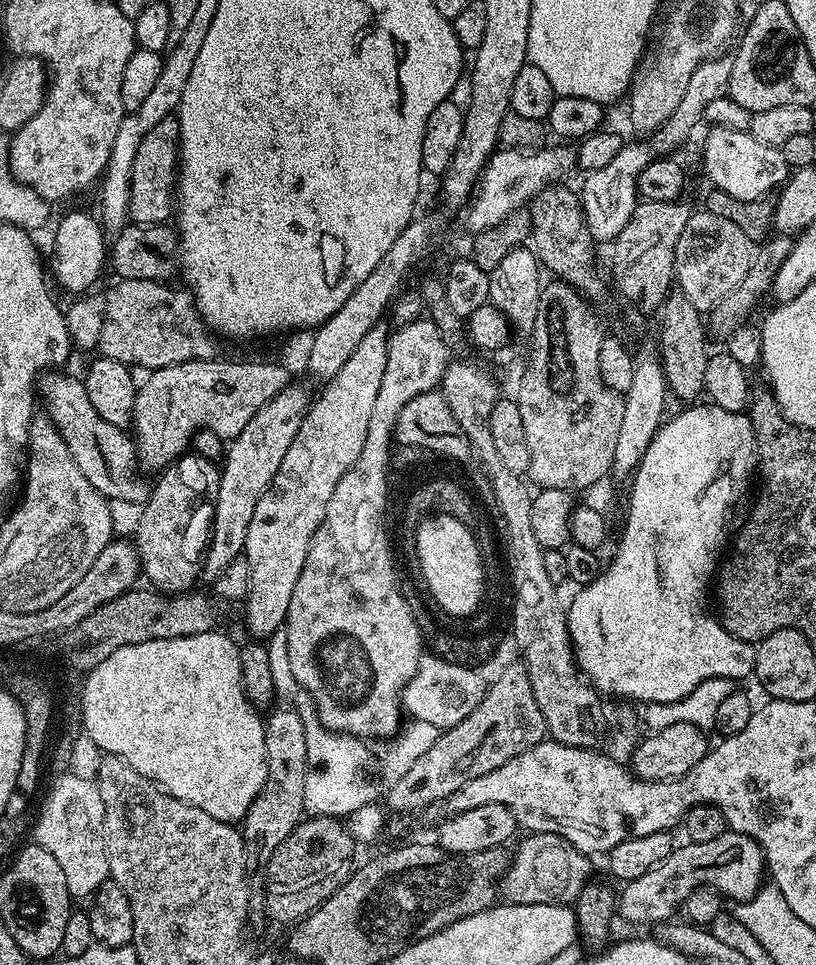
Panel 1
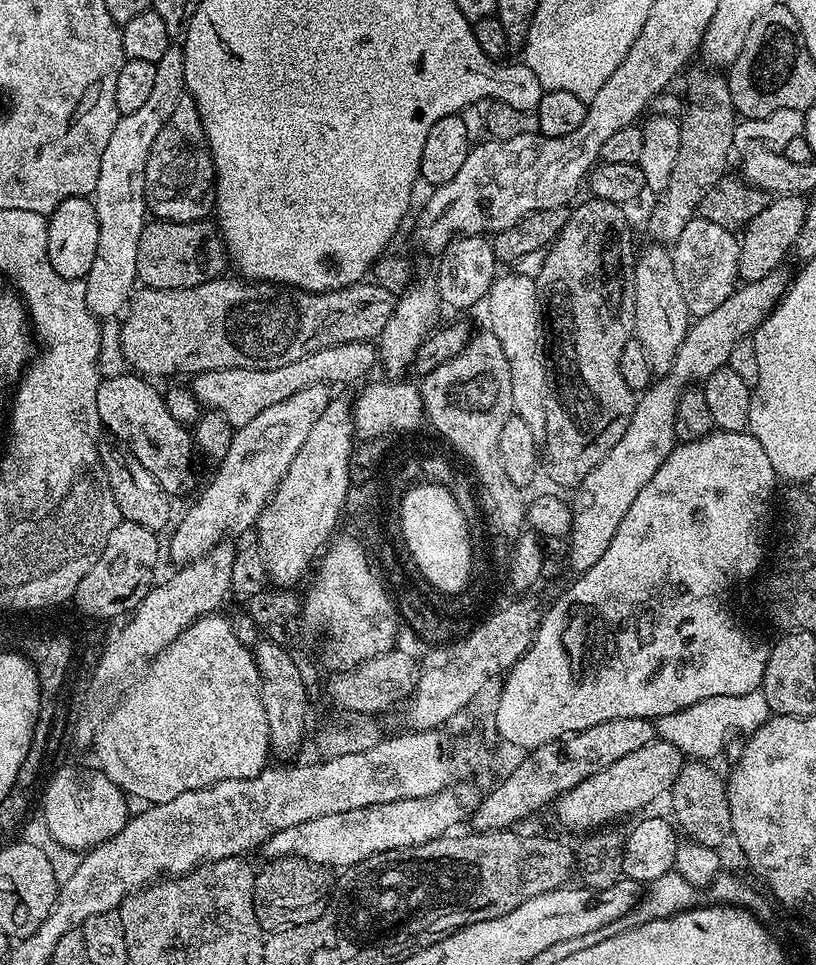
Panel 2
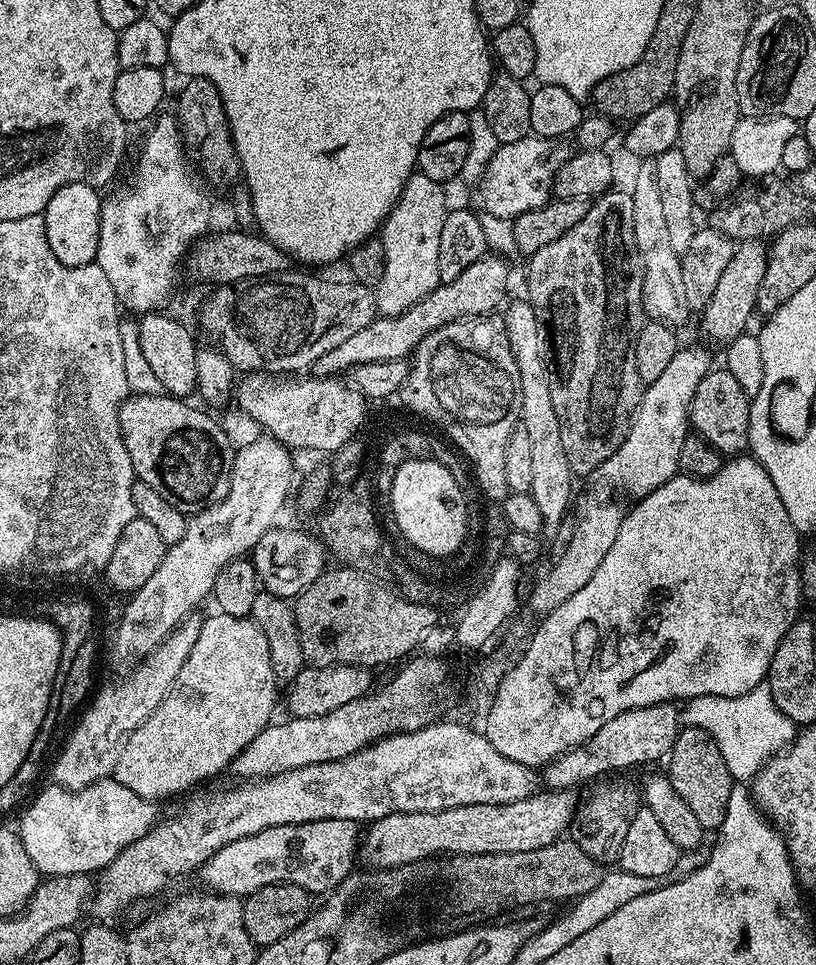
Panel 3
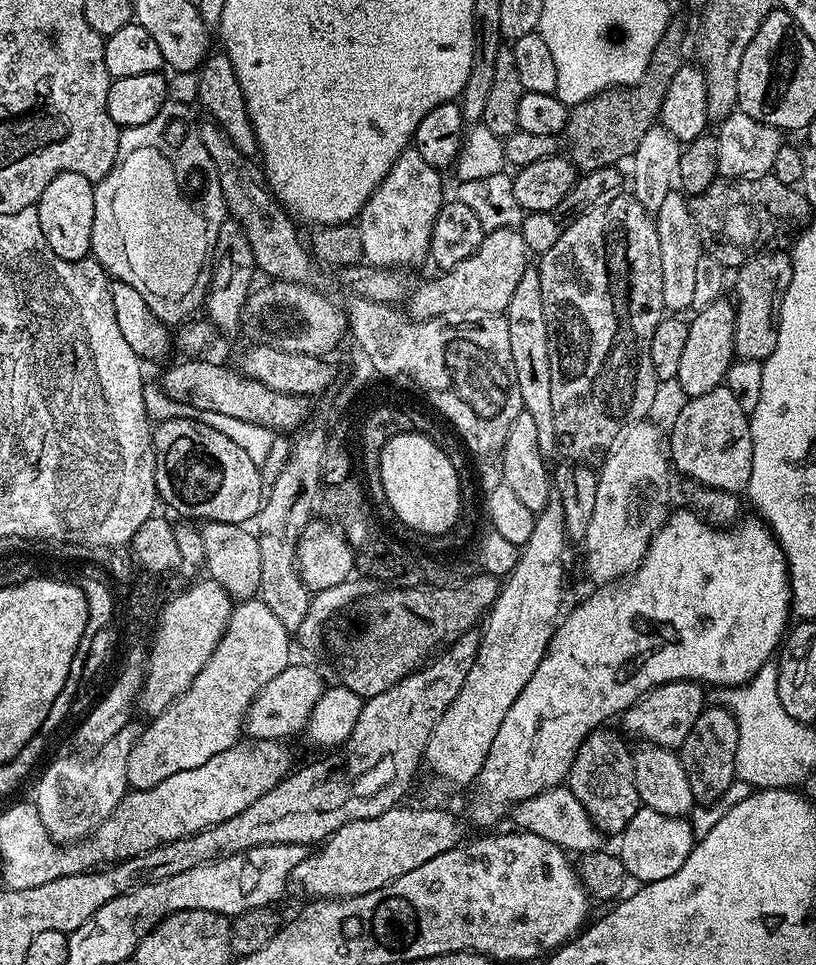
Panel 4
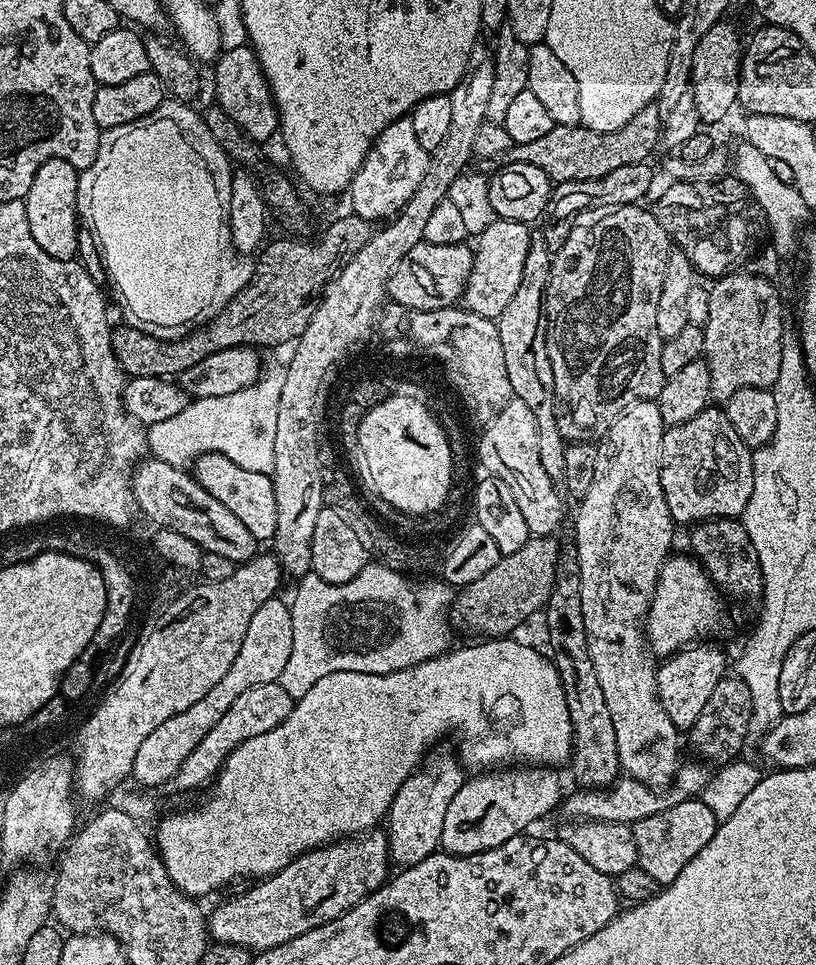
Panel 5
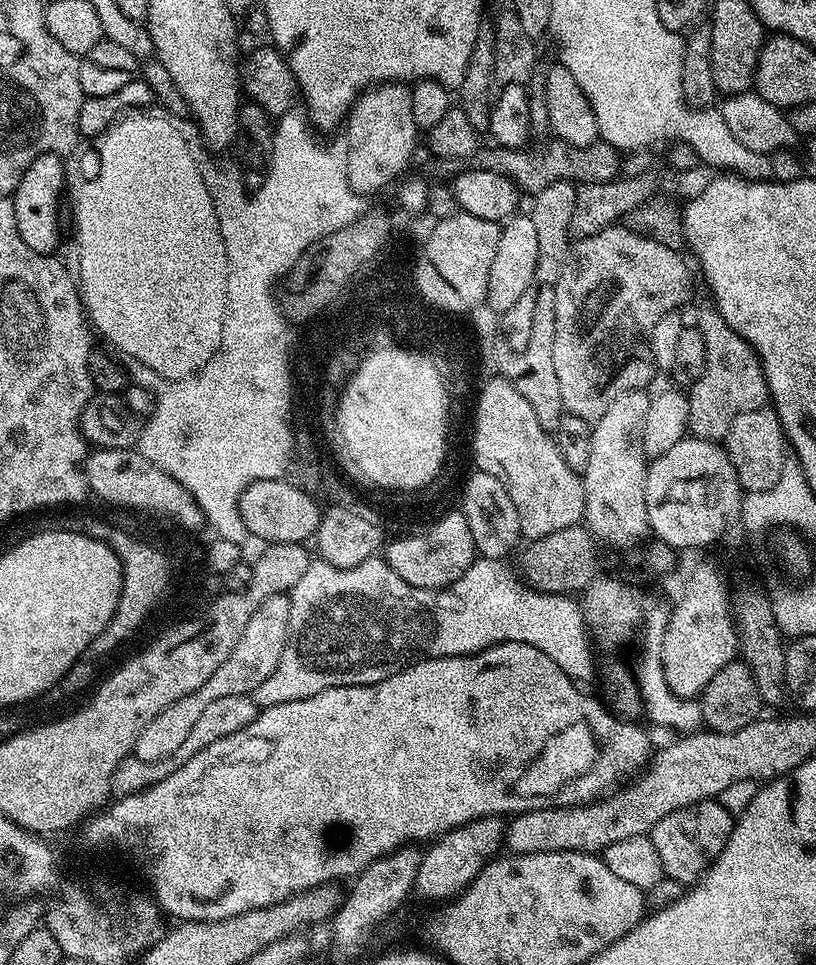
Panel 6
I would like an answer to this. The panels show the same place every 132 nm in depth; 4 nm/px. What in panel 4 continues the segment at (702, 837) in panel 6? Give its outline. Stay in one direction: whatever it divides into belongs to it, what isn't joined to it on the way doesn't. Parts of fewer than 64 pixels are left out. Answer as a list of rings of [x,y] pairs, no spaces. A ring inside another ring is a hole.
[[[641,806],[637,813],[618,836],[620,849],[618,855],[622,866],[626,866],[629,877],[641,885],[658,882],[662,878],[670,878],[690,858],[696,838],[691,830],[691,822],[683,816],[667,816],[658,814],[658,810],[650,810]]]

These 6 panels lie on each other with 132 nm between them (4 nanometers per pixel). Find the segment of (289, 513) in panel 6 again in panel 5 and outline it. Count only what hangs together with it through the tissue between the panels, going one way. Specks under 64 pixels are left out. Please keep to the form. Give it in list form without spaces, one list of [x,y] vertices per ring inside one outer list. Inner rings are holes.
[[[207,452],[194,462],[194,475],[208,493],[218,498],[226,510],[230,510],[230,514],[246,522],[246,530],[250,530],[258,542],[271,541],[274,526],[278,526],[278,505],[274,502],[274,486],[269,473],[246,470],[222,454]]]

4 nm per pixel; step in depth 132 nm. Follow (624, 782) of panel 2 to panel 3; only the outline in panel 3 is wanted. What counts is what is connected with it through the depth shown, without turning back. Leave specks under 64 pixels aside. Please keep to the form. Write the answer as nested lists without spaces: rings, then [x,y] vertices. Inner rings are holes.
[[[542,790],[518,802],[458,806],[441,812],[390,814],[367,825],[358,856],[368,863],[365,865],[369,869],[383,870],[400,868],[403,864],[419,864],[421,860],[433,859],[437,854],[477,856],[538,850],[550,846],[569,831],[578,805],[576,795],[572,790]]]

